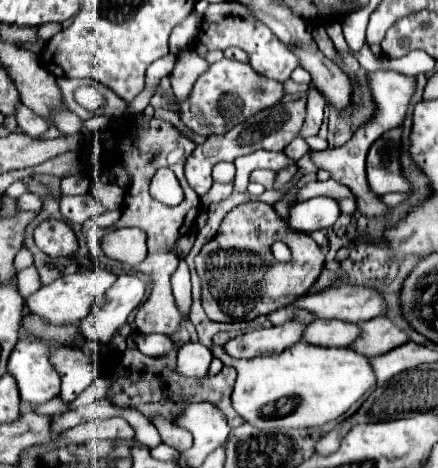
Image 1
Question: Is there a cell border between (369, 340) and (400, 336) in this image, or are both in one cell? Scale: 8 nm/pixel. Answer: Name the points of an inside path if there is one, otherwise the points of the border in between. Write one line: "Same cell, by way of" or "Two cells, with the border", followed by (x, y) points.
Same cell, by way of (385, 342)

